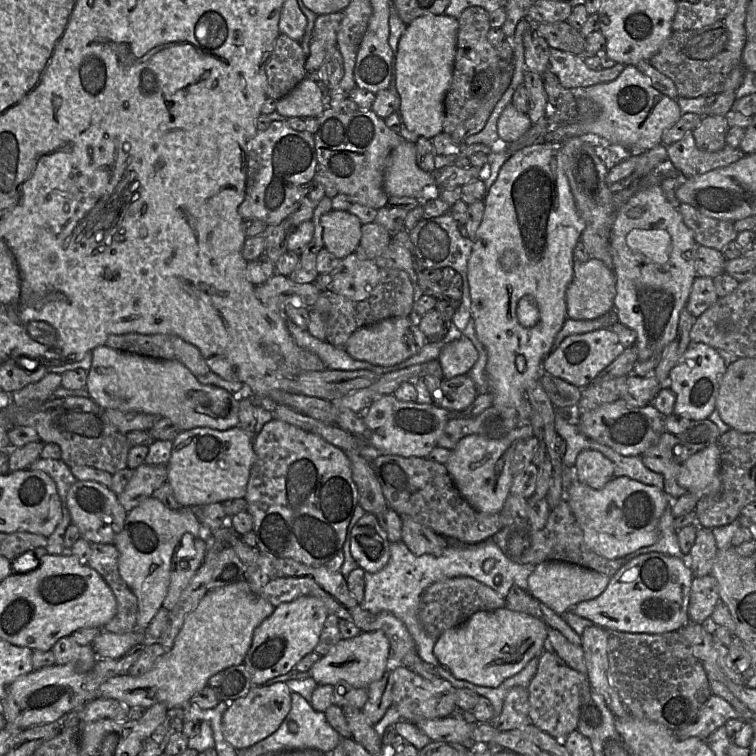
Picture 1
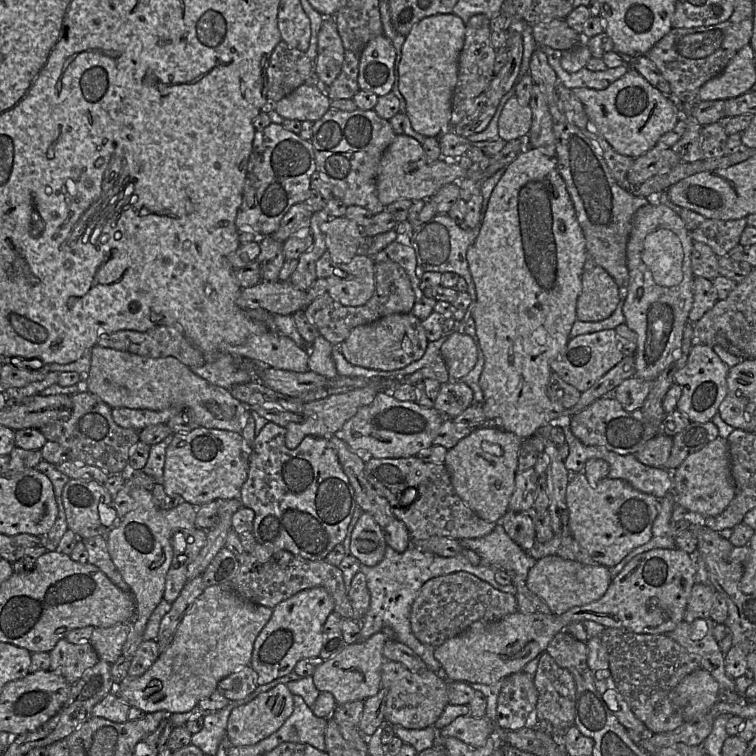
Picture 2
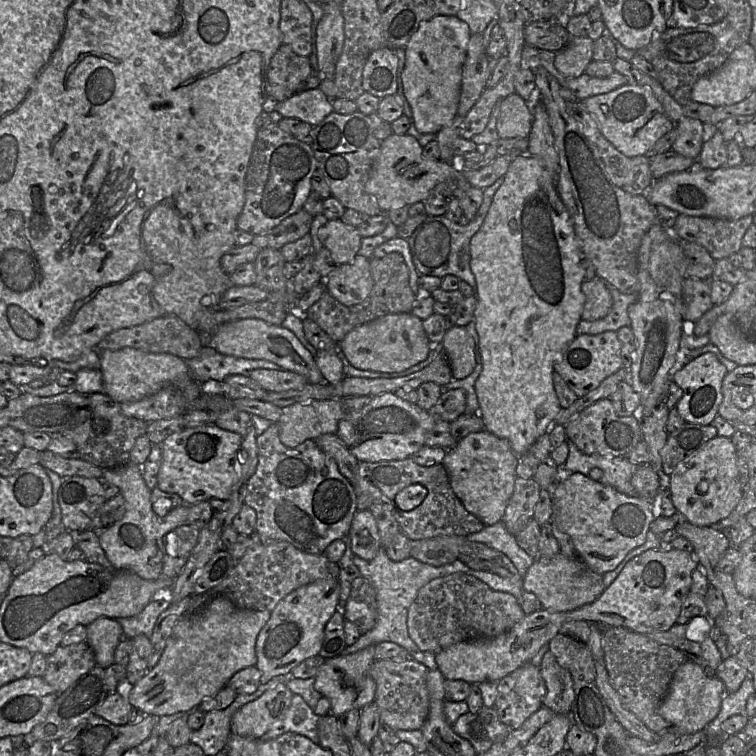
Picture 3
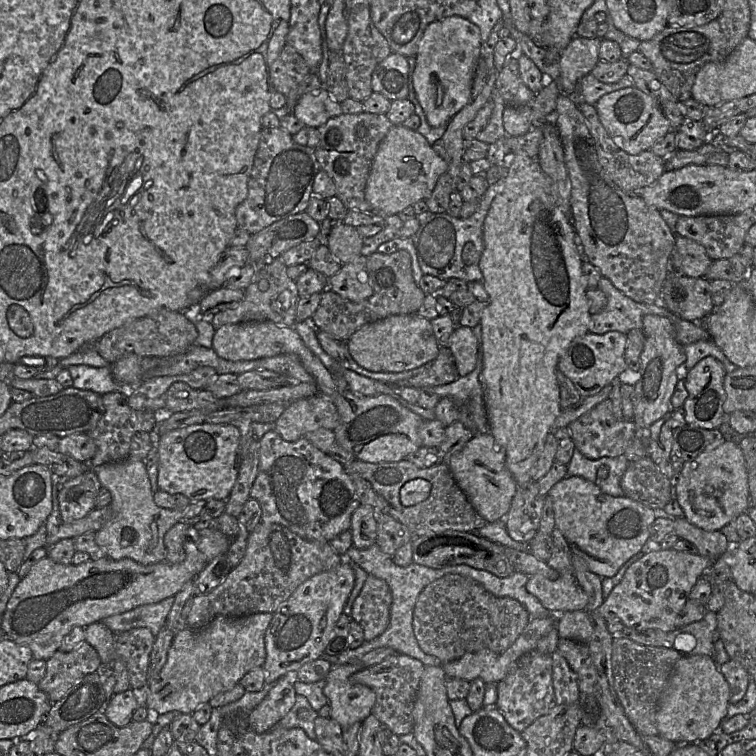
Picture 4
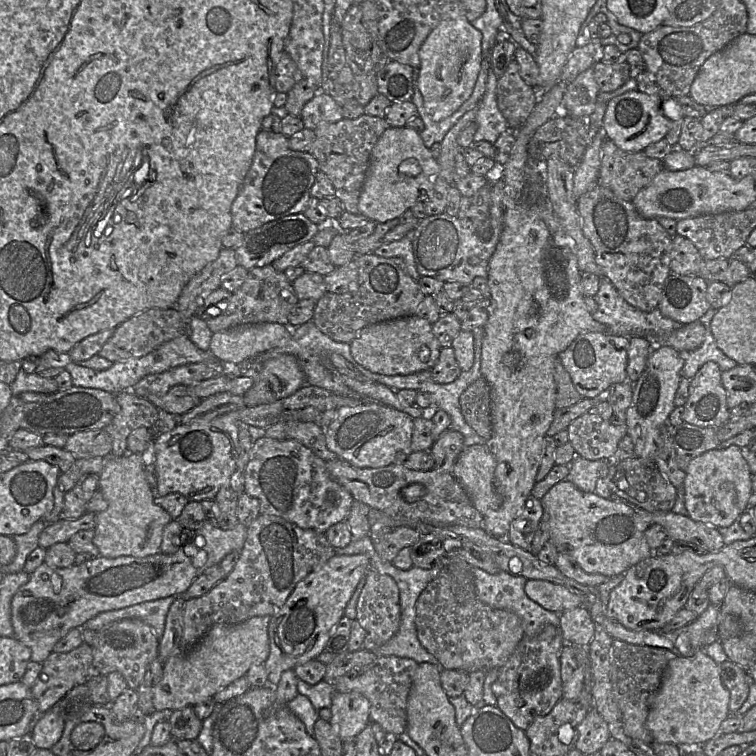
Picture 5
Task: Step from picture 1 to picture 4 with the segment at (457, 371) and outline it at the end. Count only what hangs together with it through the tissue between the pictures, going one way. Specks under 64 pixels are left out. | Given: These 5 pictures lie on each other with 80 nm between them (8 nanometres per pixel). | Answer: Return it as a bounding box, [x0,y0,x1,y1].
[447,326,477,376]

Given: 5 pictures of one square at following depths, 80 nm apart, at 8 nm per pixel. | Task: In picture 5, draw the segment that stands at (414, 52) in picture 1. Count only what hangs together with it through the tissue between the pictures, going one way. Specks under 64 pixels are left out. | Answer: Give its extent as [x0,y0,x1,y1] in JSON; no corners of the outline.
[418,19,482,122]

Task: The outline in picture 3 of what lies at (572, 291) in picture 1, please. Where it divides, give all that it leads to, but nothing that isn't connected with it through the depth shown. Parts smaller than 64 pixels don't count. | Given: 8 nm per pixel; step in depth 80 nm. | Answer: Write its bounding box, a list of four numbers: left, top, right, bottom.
[582,276,613,321]

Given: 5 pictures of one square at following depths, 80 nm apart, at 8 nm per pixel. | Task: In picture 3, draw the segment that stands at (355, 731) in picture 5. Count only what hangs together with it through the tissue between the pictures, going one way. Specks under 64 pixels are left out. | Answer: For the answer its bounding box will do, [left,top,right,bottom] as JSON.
[314,645,376,717]

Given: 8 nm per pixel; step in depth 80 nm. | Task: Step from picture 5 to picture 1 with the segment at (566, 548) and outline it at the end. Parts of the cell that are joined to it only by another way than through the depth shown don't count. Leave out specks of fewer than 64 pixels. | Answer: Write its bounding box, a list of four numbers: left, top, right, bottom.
[566,477,672,559]

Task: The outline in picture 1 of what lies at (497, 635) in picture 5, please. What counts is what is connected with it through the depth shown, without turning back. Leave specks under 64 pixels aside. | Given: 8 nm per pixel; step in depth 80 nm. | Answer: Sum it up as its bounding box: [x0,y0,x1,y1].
[418,576,505,638]

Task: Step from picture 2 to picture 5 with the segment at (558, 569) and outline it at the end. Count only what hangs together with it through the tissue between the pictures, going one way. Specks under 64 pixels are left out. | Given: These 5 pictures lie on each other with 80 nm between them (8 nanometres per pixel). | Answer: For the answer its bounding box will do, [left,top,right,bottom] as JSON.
[526,580,583,614]

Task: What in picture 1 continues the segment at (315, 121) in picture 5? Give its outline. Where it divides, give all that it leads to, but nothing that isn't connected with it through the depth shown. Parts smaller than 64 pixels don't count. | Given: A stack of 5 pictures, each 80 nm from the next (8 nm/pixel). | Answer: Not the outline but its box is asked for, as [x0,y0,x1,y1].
[276,77,325,118]

